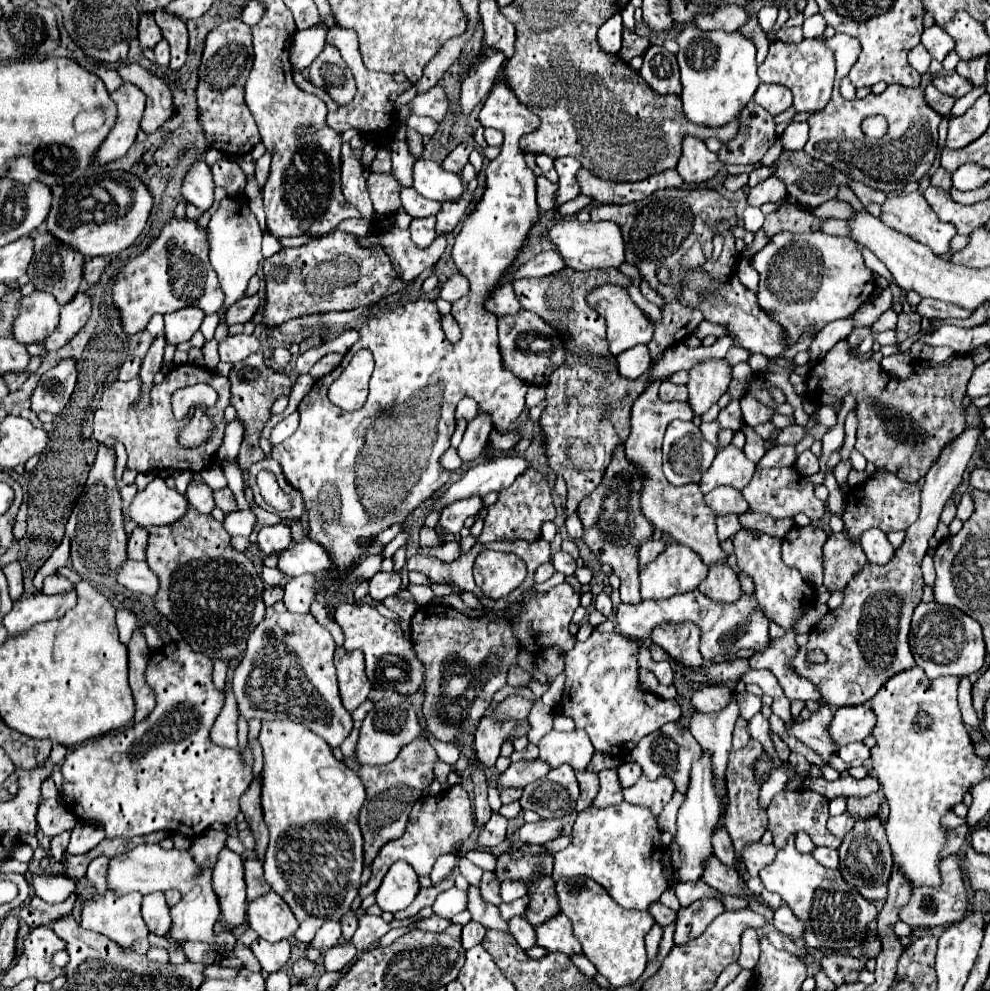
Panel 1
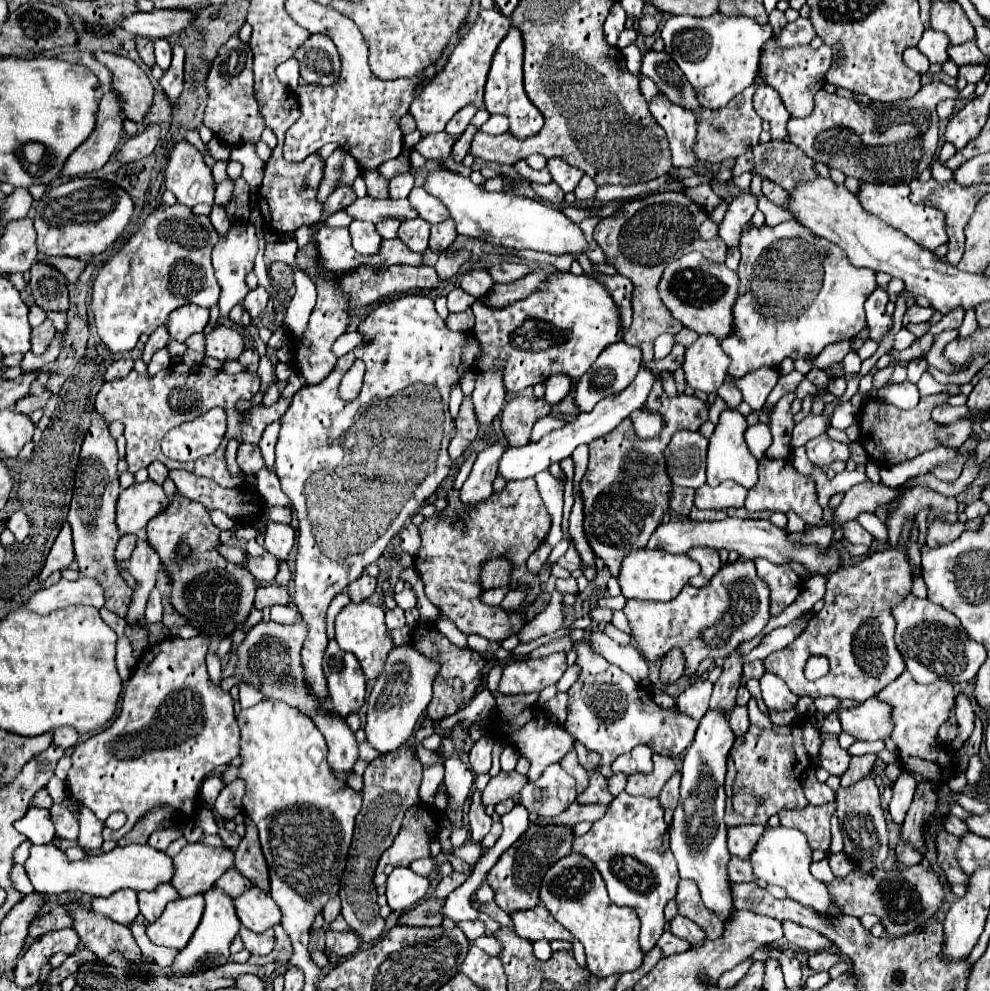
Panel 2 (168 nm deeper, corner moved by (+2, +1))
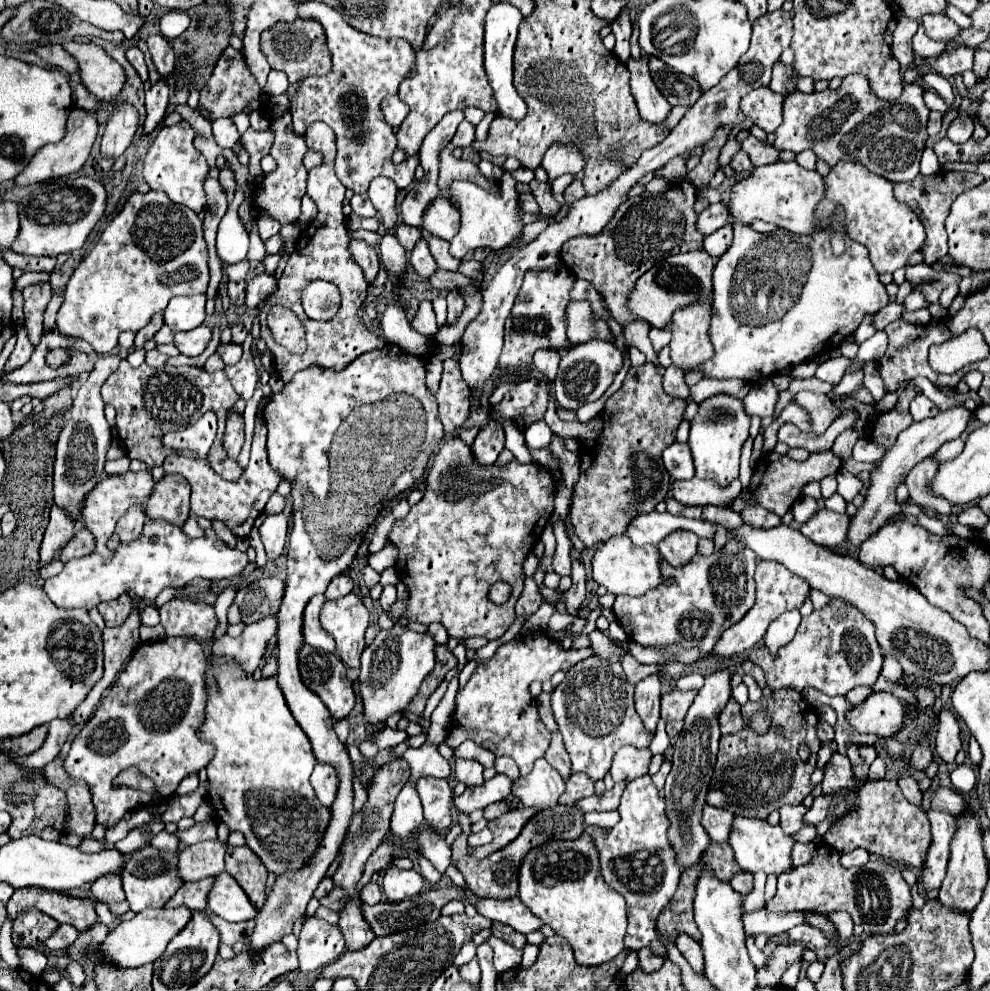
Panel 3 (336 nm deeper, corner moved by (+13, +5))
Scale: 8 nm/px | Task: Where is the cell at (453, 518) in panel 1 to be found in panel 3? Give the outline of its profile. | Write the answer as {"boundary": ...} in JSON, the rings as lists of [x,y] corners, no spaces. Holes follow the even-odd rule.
{"boundary":[[[489,422],[487,426],[483,426],[479,430],[475,442],[471,444],[475,464],[479,464],[479,466],[495,464],[499,452],[503,450],[503,442],[505,442],[505,434],[497,422],[495,424]]]}

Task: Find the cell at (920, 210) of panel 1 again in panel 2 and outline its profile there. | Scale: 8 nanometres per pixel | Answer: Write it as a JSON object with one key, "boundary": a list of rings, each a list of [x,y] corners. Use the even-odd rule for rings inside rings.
{"boundary":[[[860,182],[860,190],[858,190],[858,200],[862,204],[862,208],[884,220],[886,224],[890,224],[892,228],[900,230],[902,234],[906,234],[910,240],[914,240],[918,246],[934,252],[940,244],[946,244],[946,228],[944,228],[944,216],[942,212],[938,212],[932,206],[926,204],[912,204],[910,198],[910,188],[906,184],[872,184],[872,182]]]}

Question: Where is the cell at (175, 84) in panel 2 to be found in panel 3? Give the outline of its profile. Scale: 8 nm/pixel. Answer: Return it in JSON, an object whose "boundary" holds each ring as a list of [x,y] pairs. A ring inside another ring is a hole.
{"boundary":[[[161,78],[159,82],[155,82],[149,92],[145,94],[145,106],[147,106],[147,118],[145,118],[145,134],[149,134],[159,122],[161,118],[165,116],[165,108],[167,108],[167,102],[169,102],[169,84],[165,78]]]}

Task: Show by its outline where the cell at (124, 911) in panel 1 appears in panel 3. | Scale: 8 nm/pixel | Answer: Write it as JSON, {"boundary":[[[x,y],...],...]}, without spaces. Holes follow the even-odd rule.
{"boundary":[[[103,876],[91,884],[91,894],[95,902],[103,904],[121,904],[125,900],[125,892],[119,876]]]}

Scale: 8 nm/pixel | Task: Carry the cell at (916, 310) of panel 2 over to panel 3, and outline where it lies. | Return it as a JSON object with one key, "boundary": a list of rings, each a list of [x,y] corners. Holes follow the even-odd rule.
{"boundary":[[[889,302],[885,308],[881,308],[877,314],[875,314],[875,328],[877,330],[883,330],[887,324],[895,322],[895,320],[901,320],[901,312],[903,312],[903,306],[901,304],[895,304],[895,302]]]}

